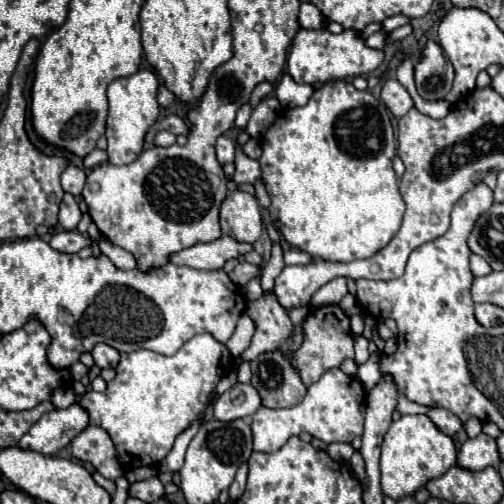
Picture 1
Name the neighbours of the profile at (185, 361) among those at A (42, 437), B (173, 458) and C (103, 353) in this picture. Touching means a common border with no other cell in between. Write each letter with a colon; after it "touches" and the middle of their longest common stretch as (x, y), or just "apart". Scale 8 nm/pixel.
A: touches (84, 410)
B: touches (176, 439)
C: touches (118, 361)

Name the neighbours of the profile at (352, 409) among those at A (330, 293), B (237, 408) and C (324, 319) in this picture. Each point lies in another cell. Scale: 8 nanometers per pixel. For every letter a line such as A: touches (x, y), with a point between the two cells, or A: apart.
A: apart
B: touches (255, 412)
C: touches (322, 374)

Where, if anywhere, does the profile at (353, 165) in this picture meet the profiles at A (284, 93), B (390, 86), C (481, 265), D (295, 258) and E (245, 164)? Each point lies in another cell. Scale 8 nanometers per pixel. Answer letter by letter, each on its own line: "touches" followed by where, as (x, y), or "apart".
A: touches (303, 104)
B: touches (385, 106)
C: apart
D: touches (303, 251)
E: touches (260, 169)

